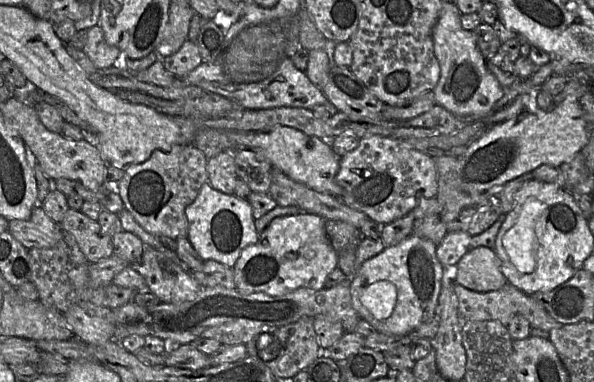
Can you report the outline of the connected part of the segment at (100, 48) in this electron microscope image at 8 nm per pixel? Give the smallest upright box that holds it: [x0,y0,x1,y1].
[82,24,124,69]

